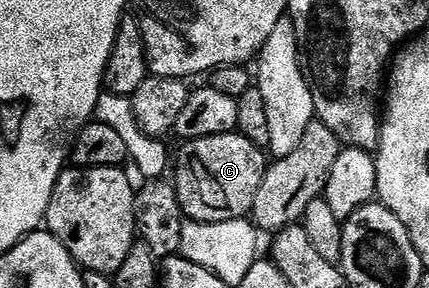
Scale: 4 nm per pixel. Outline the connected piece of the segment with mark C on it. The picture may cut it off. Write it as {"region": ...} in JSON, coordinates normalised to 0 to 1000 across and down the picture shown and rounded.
{"region":[[[552,458],[448,479],[422,503],[415,580],[406,576],[401,590],[401,628],[427,747],[448,771],[573,757],[592,726],[597,667],[606,667],[606,639],[620,608],[625,549],[613,510],[587,500],[587,486]]]}

